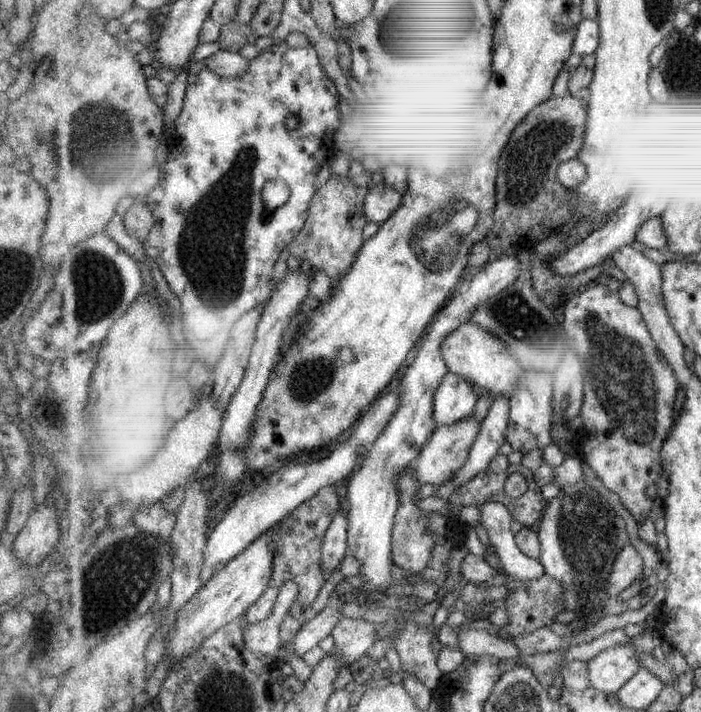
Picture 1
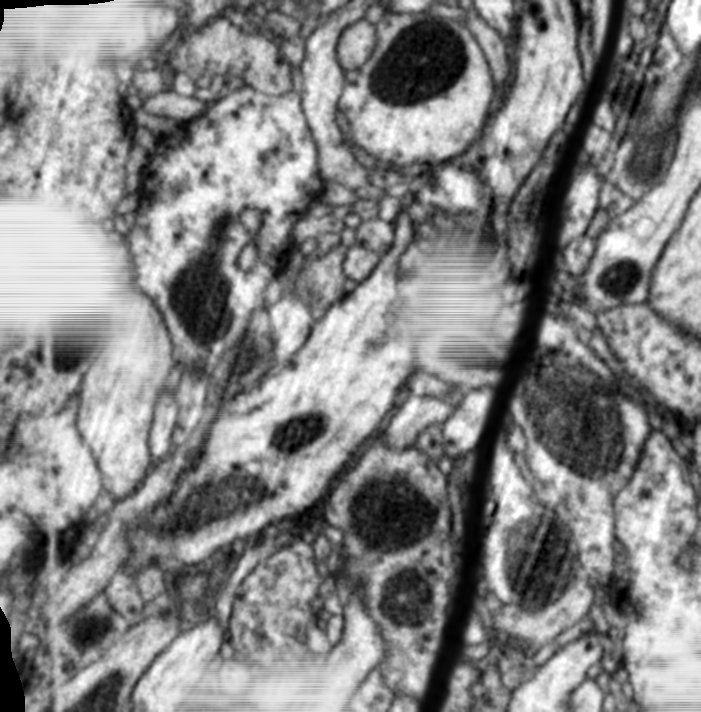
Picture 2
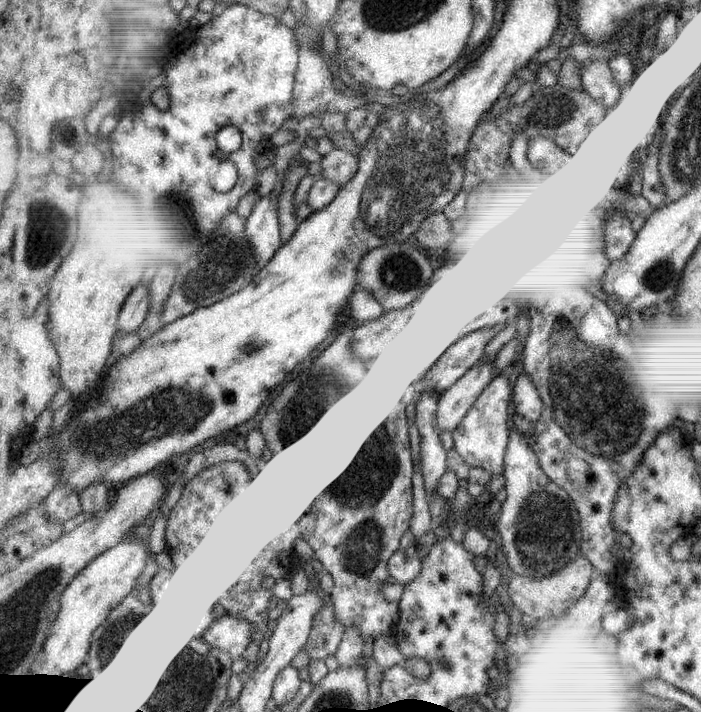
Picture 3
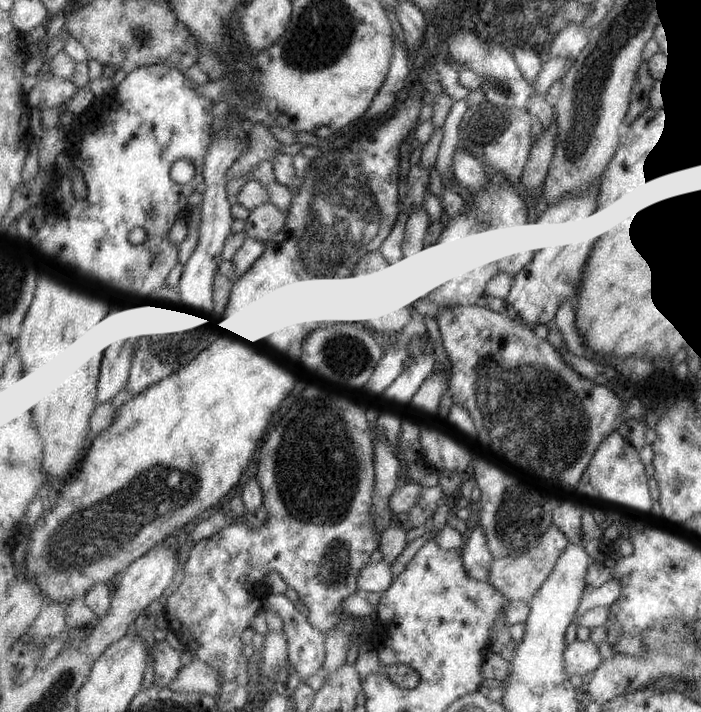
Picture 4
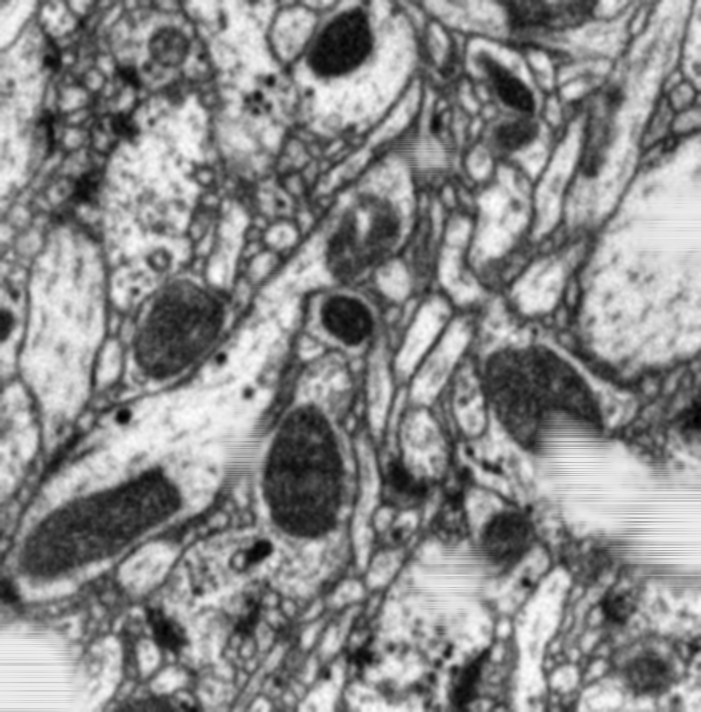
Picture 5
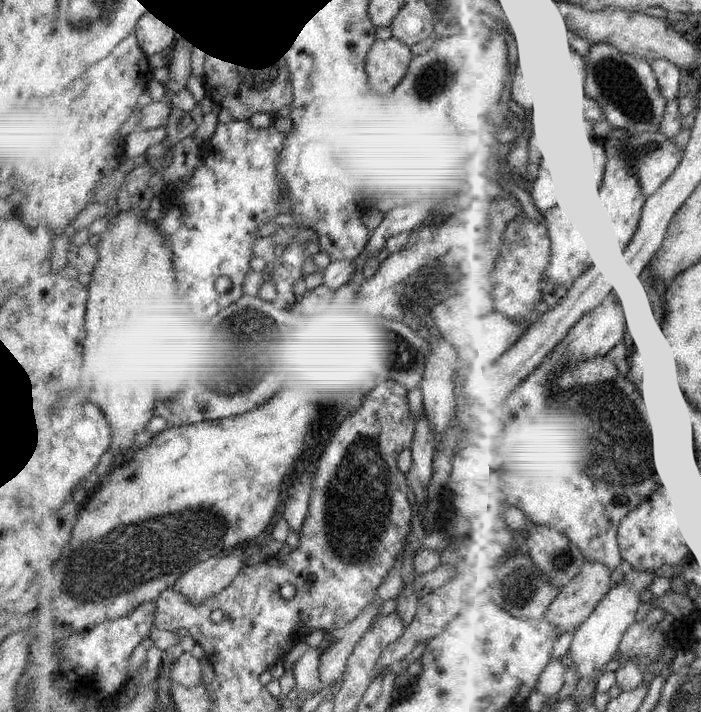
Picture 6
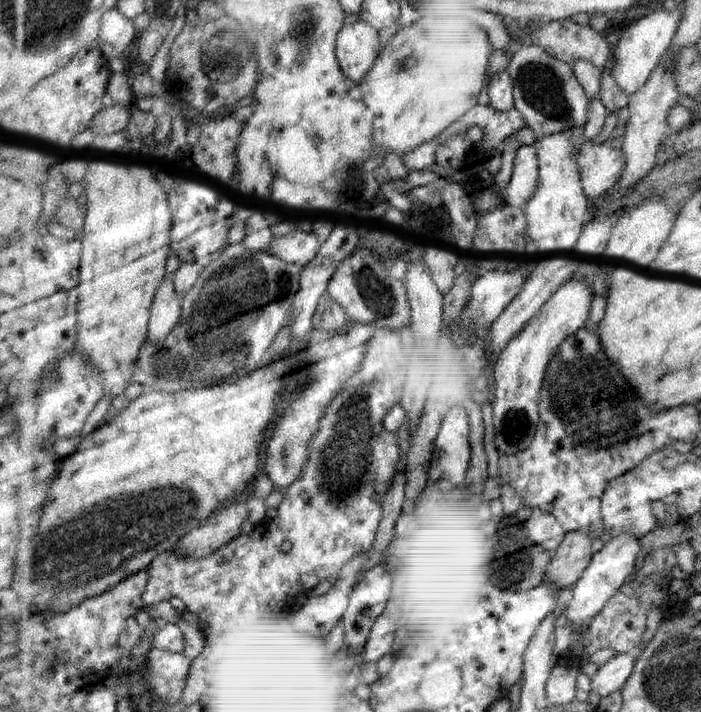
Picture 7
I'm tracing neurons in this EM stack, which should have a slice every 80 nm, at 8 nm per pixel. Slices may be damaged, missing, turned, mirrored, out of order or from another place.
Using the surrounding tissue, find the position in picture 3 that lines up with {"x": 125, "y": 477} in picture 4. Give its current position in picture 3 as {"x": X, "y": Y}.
{"x": 138, "y": 395}

